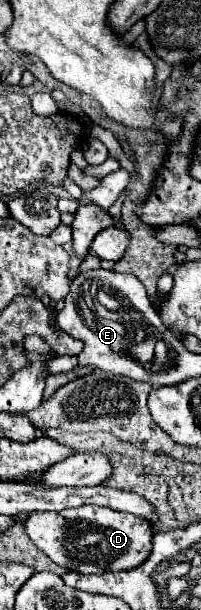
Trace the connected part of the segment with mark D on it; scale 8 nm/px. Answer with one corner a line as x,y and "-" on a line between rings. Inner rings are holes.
80,506
80,508
68,508
62,512
30,512
24,520
24,528
28,538
34,542
38,550
44,550
44,554
56,562
58,566
78,572
78,574
104,574
104,572
120,572
120,570
134,570
152,552
152,526
134,514
128,512
116,512
106,506

